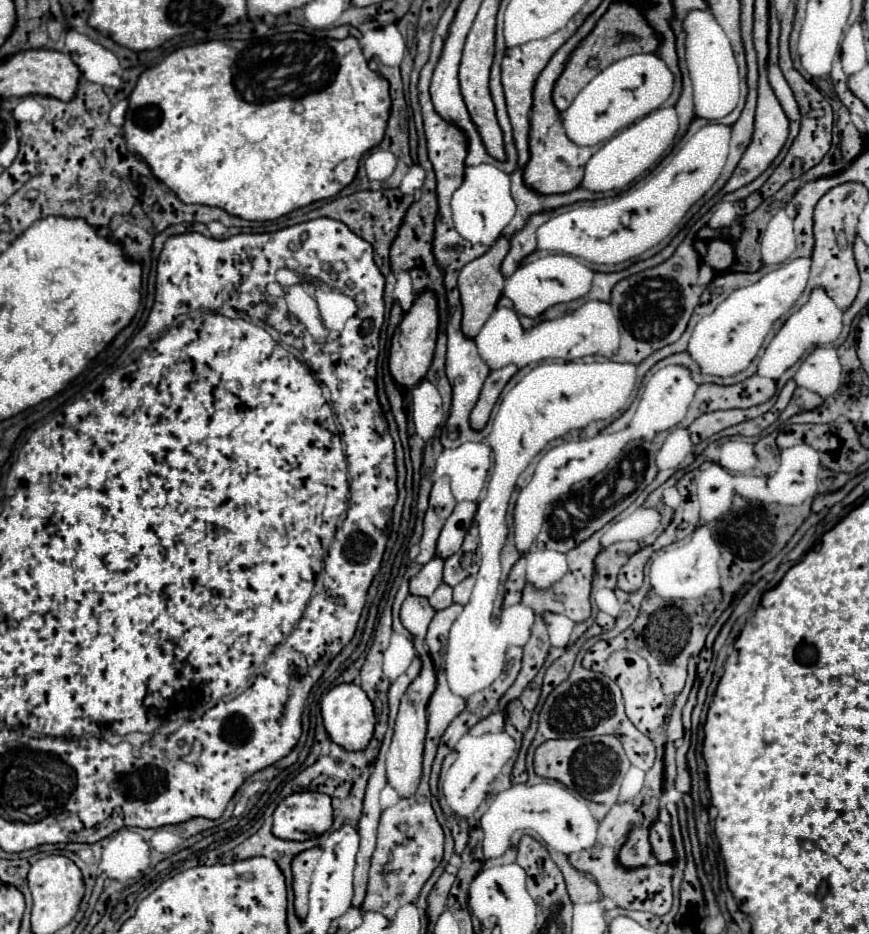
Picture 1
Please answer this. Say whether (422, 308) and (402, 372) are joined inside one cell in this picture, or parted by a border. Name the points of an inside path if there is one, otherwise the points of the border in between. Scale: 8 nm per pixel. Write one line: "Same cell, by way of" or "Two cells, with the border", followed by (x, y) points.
Same cell, by way of (415, 335)

